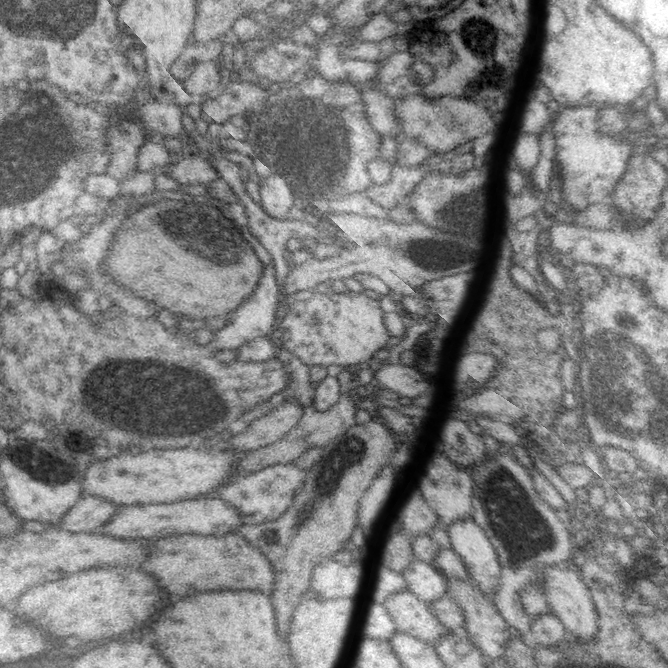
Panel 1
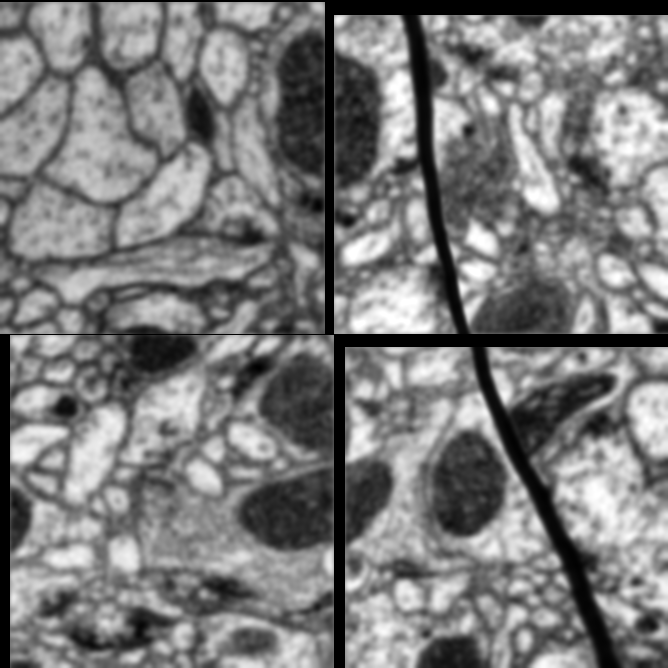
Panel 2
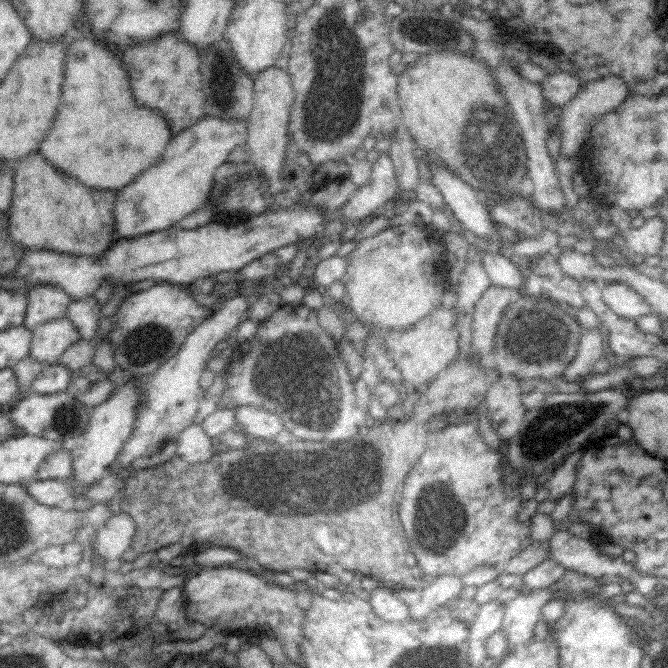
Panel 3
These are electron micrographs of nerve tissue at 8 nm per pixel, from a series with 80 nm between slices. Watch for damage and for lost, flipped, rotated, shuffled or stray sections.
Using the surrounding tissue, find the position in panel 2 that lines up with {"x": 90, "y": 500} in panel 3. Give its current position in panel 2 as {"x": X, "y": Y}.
{"x": 94, "y": 497}

